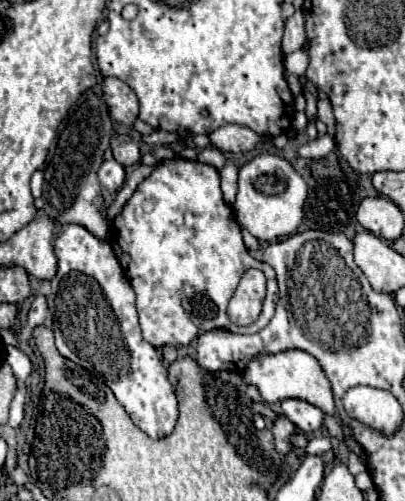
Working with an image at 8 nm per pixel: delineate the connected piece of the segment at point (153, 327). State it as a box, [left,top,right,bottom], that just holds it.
[109,158,279,348]

